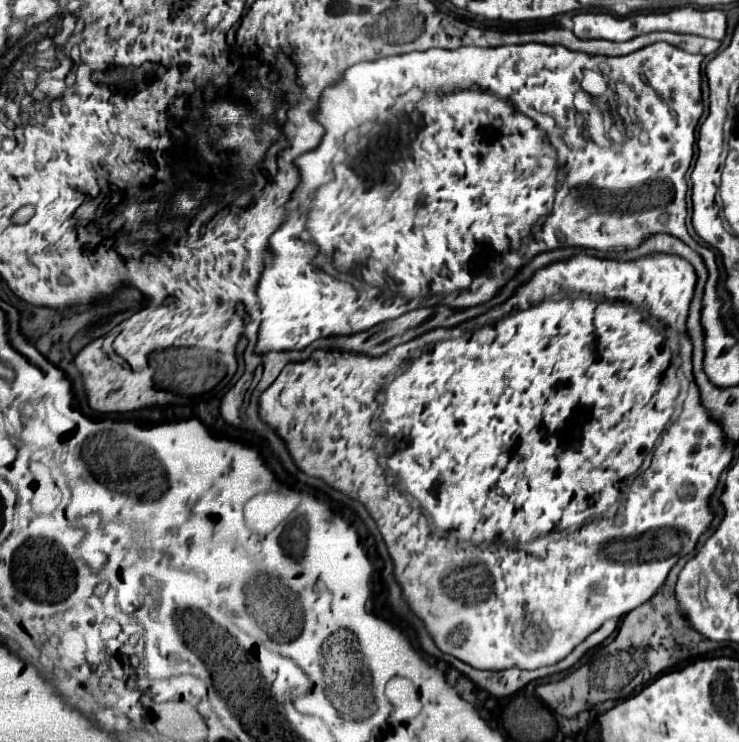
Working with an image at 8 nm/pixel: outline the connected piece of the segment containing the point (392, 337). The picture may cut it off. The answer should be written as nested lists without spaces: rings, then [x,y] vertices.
[[[516,276],[488,302],[484,304],[478,304],[478,306],[472,306],[472,308],[466,308],[466,310],[450,310],[450,306],[444,306],[444,304],[438,304],[438,306],[428,306],[428,308],[416,308],[416,310],[410,310],[390,322],[380,322],[378,326],[372,326],[370,330],[364,330],[362,334],[352,334],[352,336],[346,336],[346,338],[328,338],[328,340],[338,340],[334,346],[342,348],[342,350],[356,350],[356,352],[364,352],[368,356],[380,356],[384,352],[388,352],[390,348],[402,344],[402,342],[408,342],[412,338],[416,338],[418,334],[426,332],[426,330],[432,330],[432,328],[438,328],[438,326],[456,326],[458,322],[464,322],[468,318],[474,318],[474,316],[480,316],[482,312],[486,312],[490,308],[490,302],[492,304],[500,304],[504,302],[506,298],[510,298],[516,290],[516,286],[520,286],[520,282],[516,280]]]

